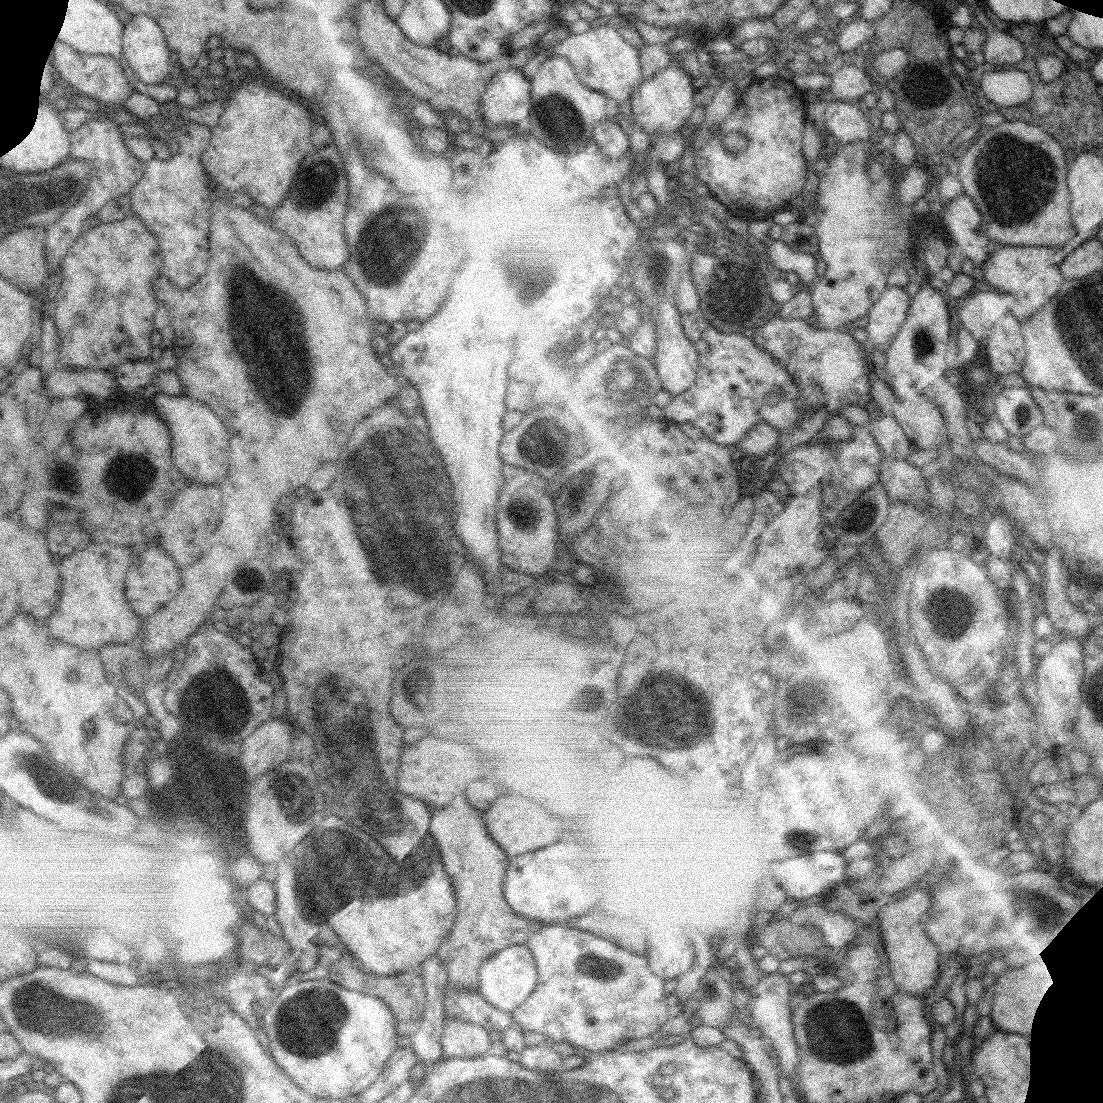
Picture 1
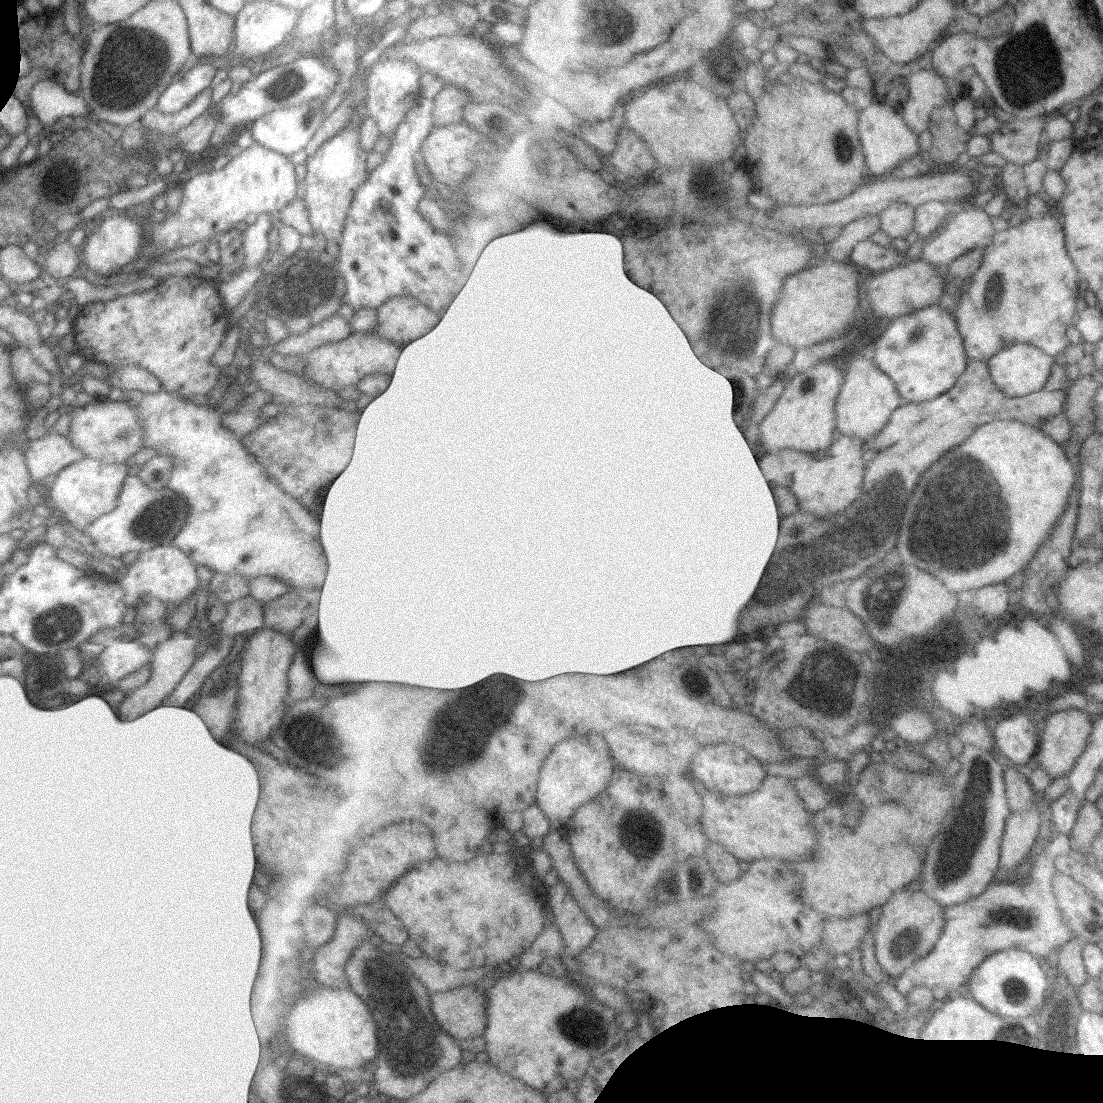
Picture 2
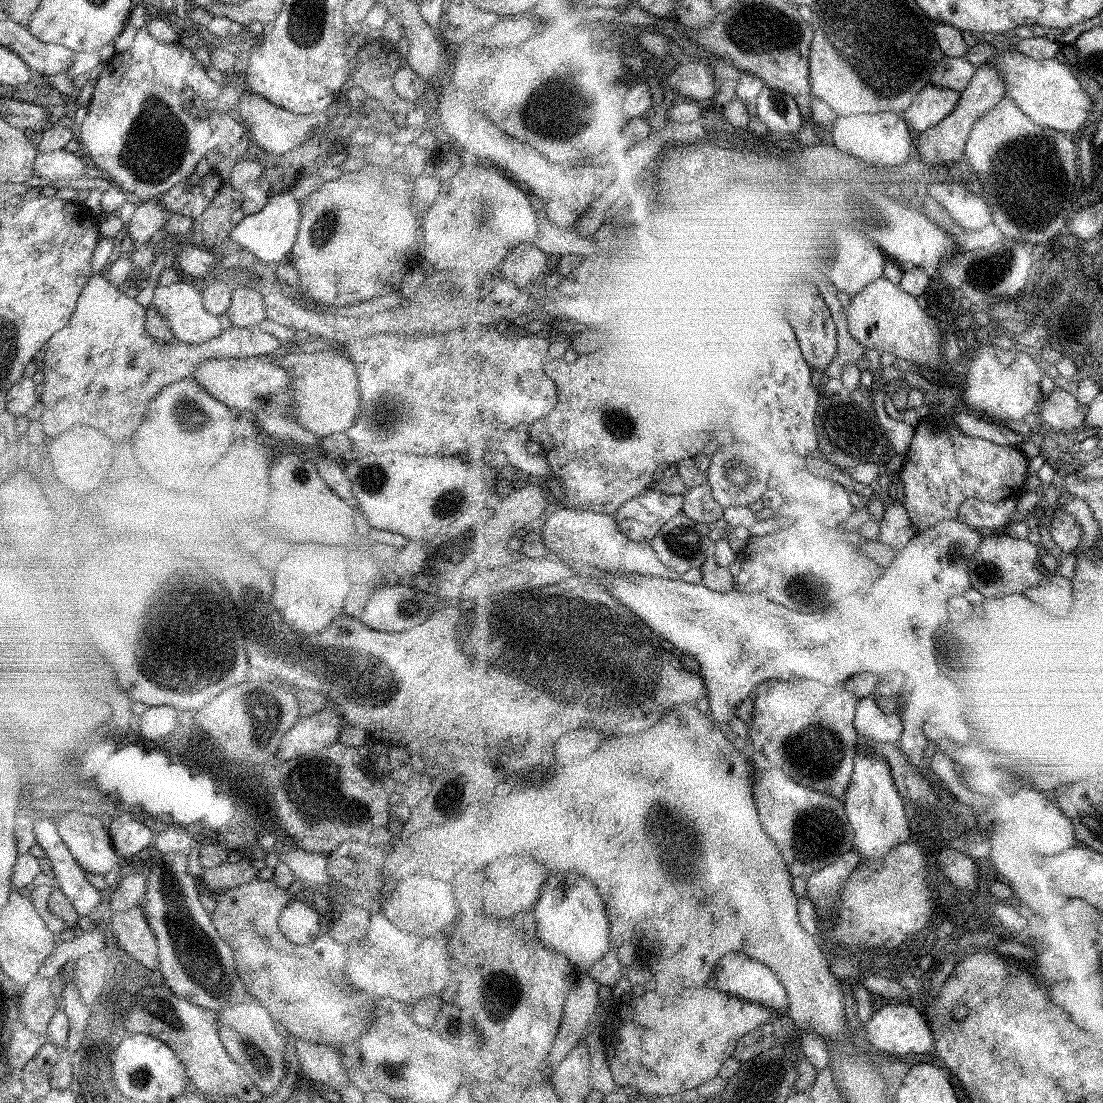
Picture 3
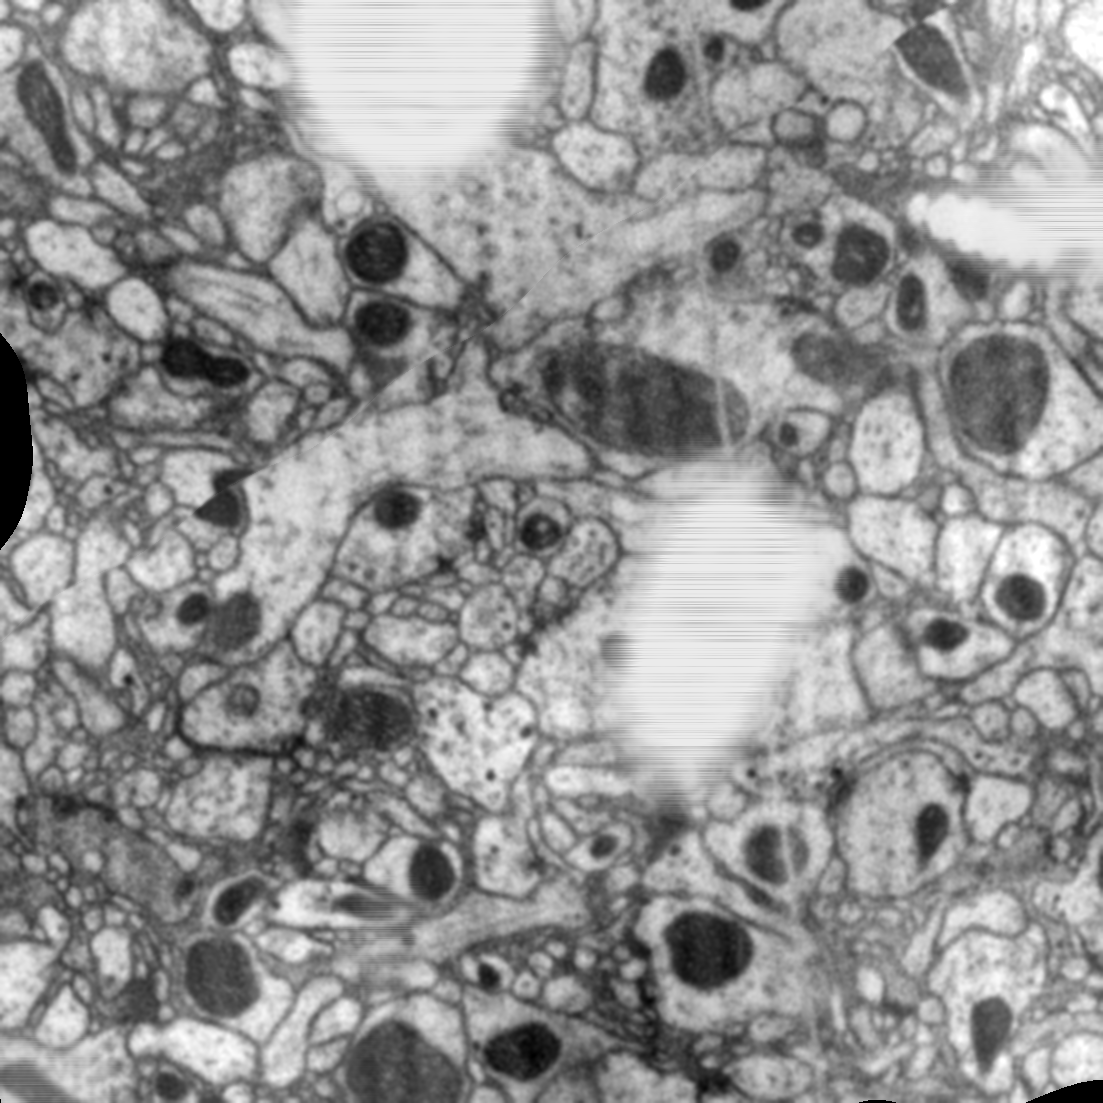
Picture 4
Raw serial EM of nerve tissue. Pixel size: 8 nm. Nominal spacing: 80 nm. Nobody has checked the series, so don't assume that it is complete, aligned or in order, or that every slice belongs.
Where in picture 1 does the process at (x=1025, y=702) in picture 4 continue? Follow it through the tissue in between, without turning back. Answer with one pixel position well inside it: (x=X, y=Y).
(x=669, y=954)

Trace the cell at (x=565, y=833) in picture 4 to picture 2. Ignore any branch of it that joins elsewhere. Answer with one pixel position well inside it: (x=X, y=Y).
(x=447, y=107)

